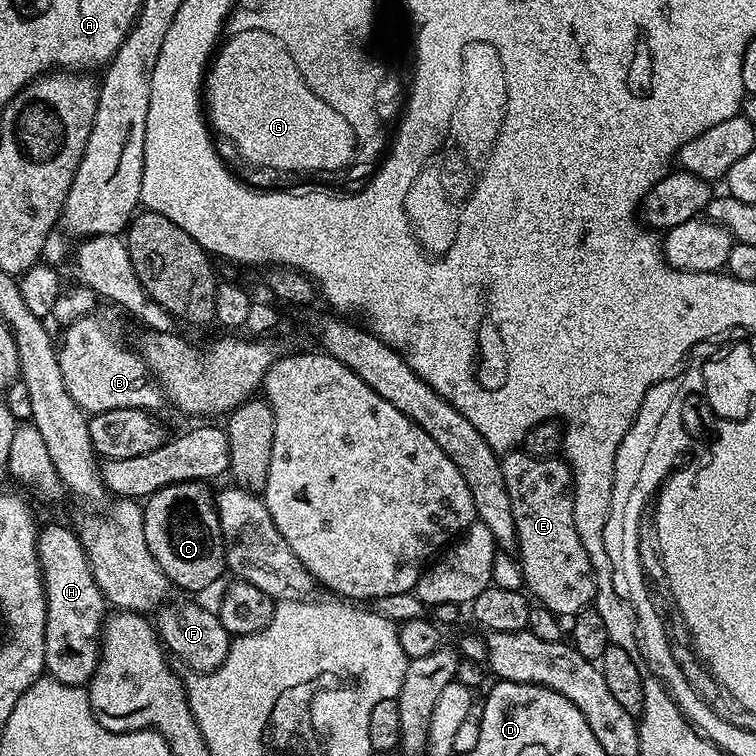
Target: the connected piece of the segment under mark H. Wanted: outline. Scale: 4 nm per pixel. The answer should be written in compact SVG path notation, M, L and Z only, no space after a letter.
M48 524L36 533L36 549L40 559L40 569L44 579L44 593L46 594L46 654L44 666L51 679L63 684L87 685L96 668L100 665L100 642L106 619L106 601L94 574L90 570L90 562L86 550L82 546L79 535L72 532L64 524Z

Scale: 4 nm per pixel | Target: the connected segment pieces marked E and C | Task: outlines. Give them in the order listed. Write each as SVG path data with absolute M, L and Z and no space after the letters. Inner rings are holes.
M523 450L503 453L500 464L503 481L506 482L507 493L510 496L514 526L517 527L515 551L520 554L520 572L524 575L525 584L523 587L533 597L536 595L540 599L537 601L543 607L549 608L554 615L572 618L577 612L589 607L596 599L596 575L590 566L586 549L582 546L582 538L578 538L578 529L574 526L572 469L563 458L554 456L534 458Z
M199 480L171 484L159 488L143 505L146 546L150 546L150 554L154 554L168 581L188 592L210 587L226 572L220 513L216 510L213 489L208 488L211 487Z

